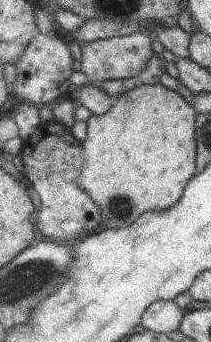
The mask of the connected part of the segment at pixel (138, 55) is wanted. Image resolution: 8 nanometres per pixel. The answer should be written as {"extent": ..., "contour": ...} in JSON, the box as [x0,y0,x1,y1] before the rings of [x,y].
{"extent":[81,32,154,85],"contour":[[[144,32],[127,33],[126,35],[116,35],[112,39],[93,41],[85,43],[81,48],[81,71],[95,85],[100,85],[105,81],[127,80],[138,77],[146,69],[148,61],[154,57],[152,51],[151,36]]]}

